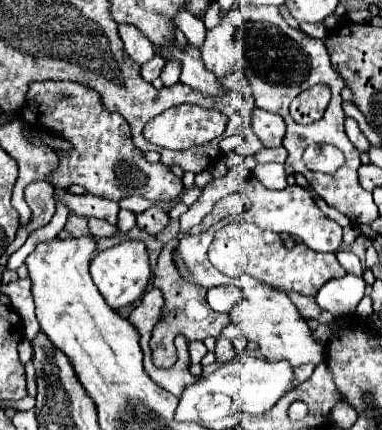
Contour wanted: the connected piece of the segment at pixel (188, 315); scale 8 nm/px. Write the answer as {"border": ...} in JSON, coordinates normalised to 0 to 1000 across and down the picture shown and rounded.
{"border":[[[448,558],[432,567],[416,595],[416,609],[406,619],[406,651],[401,651],[401,670],[416,670],[432,693],[427,735],[416,740],[416,753],[406,758],[406,772],[395,781],[401,842],[416,851],[450,851],[458,844],[463,835],[458,781],[484,781],[490,791],[537,791],[547,781],[573,781],[573,772],[605,749],[599,730],[573,730],[552,721],[552,712],[537,698],[537,684],[542,684],[537,670],[521,670],[521,660],[500,660],[469,642],[448,600],[458,572],[463,572],[463,558]]]}

